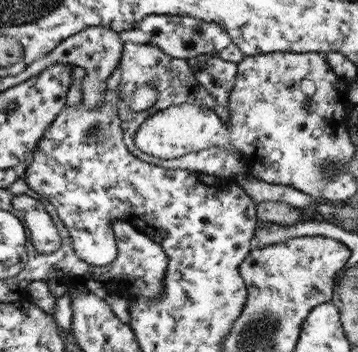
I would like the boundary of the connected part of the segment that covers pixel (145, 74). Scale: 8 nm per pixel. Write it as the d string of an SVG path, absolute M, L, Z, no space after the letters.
M132 41L123 43L122 56L120 62L117 64L116 73L123 98L121 102L117 103L119 120L124 120L123 132L128 132L128 142L130 142L130 146L135 144L134 133L140 124L142 124L142 120L146 118L146 114L142 114L142 112L138 112L137 114L132 112L130 107L128 108L128 106L126 106L126 102L128 102L131 94L140 84L153 84L155 88L158 88L158 104L156 104L156 106L158 106L158 110L160 111L180 104L206 103L210 108L214 108L225 121L229 118L227 105L220 106L217 99L209 93L209 90L199 86L187 59L171 57L162 49L150 43L138 44Z

